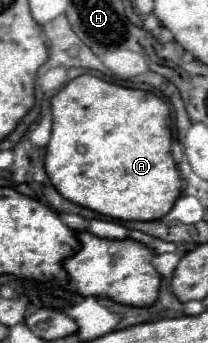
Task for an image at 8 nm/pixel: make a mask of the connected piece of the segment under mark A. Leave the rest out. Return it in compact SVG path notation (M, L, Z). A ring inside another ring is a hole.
M84 74L68 82L52 98L52 120L52 138L46 146L46 172L66 200L116 220L148 222L160 220L170 212L182 194L182 178L170 152L170 110L160 96Z

